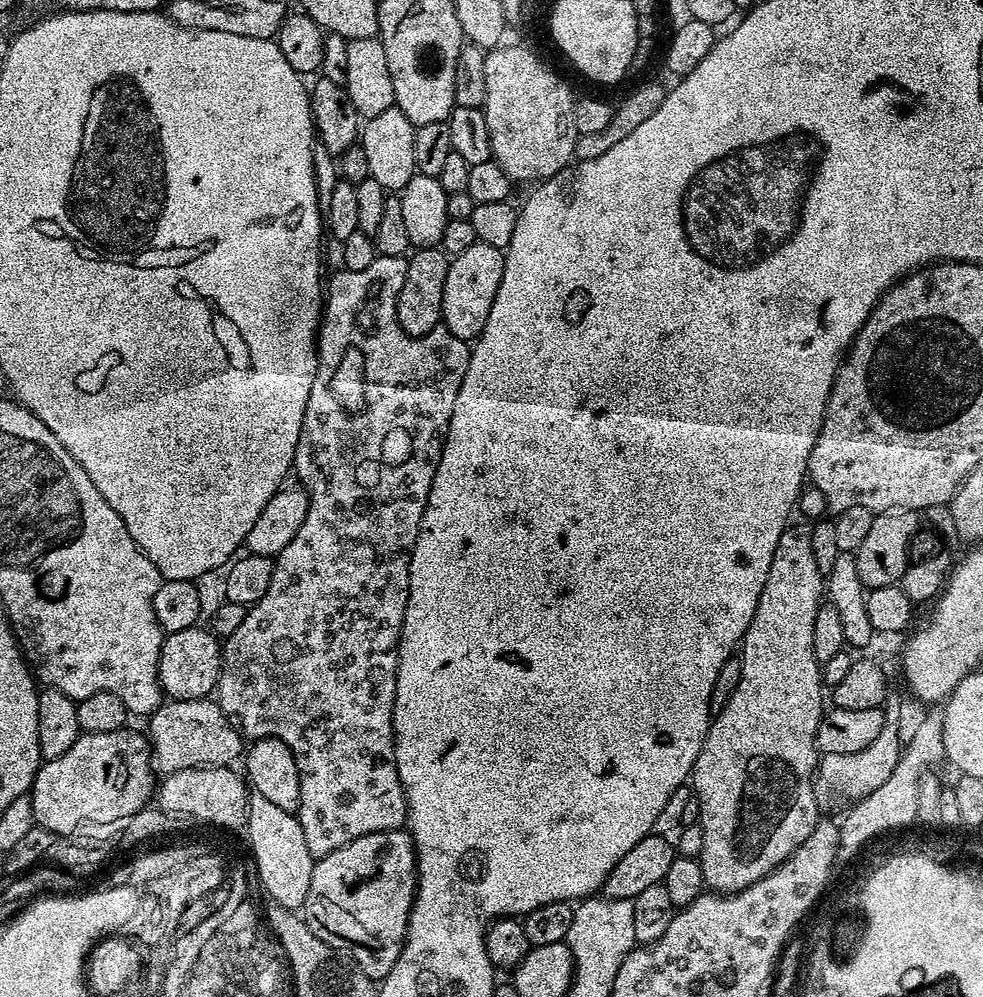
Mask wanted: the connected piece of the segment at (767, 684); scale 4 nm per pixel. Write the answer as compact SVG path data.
M789 526L785 528L782 538L778 538L778 547L774 549L774 559L770 562L770 574L766 574L766 586L762 586L762 598L758 598L758 610L754 610L754 618L750 618L750 626L746 630L742 647L738 652L742 678L738 678L738 686L734 686L734 694L730 694L730 702L726 702L726 706L722 706L722 710L713 715L706 730L706 738L702 742L702 750L698 750L698 758L692 767L690 788L697 802L700 803L699 825L704 830L702 850L698 859L702 866L705 885L716 894L741 892L746 886L758 882L766 874L773 872L786 858L790 858L790 854L794 854L794 850L798 850L798 846L802 846L802 842L806 842L806 838L810 838L822 816L819 806L816 805L817 789L814 787L814 773L818 768L816 735L820 720L826 711L824 705L826 689L822 683L821 661L817 660L814 654L814 618L818 618L818 610L826 595L825 577L814 563L814 549L810 546L811 537L811 531L807 527Z

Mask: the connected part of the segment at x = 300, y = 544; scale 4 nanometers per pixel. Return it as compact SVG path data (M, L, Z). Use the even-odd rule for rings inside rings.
M377 254L374 258L374 262L370 262L370 266L366 266L366 270L339 270L340 272L334 273L329 280L327 277L326 295L322 300L322 319L318 325L318 343L316 345L318 359L316 362L316 373L314 374L314 386L310 386L310 402L306 402L306 414L302 418L302 430L298 434L298 446L294 450L294 462L292 463L294 476L297 476L297 478L301 480L297 481L303 485L308 493L306 522L302 522L298 534L294 534L294 542L290 542L290 546L286 546L277 556L275 556L272 565L270 590L266 590L266 594L262 594L262 598L258 603L251 605L251 607L247 609L245 618L238 630L234 631L234 634L230 634L230 636L223 641L222 655L220 658L220 677L216 683L216 691L214 693L216 703L220 705L221 710L223 710L229 718L235 718L237 721L244 720L242 732L245 737L259 738L262 736L277 736L279 740L286 742L286 746L290 746L290 750L296 759L298 774L300 775L300 806L298 809L298 819L302 826L302 834L306 834L306 846L310 849L310 854L313 858L319 858L326 854L330 854L342 846L354 842L354 838L362 838L366 834L385 832L391 828L404 828L408 818L408 803L404 797L402 782L398 778L396 755L394 754L394 734L392 733L394 694L396 693L396 671L398 670L398 658L400 657L400 631L402 630L402 622L406 614L406 602L408 601L408 571L410 570L410 558L414 550L414 542L418 538L422 514L424 513L424 507L426 506L428 495L430 494L430 486L434 482L434 474L438 470L438 462L440 461L440 455L444 449L444 439L446 438L448 427L450 426L450 414L454 414L454 398L458 398L458 386L462 386L462 378L466 378L466 370L470 366L472 349L469 341L458 338L454 334L450 334L450 330L443 326L438 326L434 330L430 330L430 334L426 334L425 336L411 336L410 334L406 334L406 330L402 330L402 326L398 326L396 299L402 290L402 282L406 278L407 265L408 261L404 256L381 256Z

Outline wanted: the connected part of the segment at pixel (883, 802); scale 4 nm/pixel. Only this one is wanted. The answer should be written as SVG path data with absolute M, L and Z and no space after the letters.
M928 710L914 738L903 747L898 766L894 766L894 774L890 774L890 778L886 778L878 790L851 805L848 817L840 824L841 853L856 852L867 840L872 840L891 828L904 828L908 823L913 823L918 810L918 780L921 773L944 759L944 717L939 711Z

